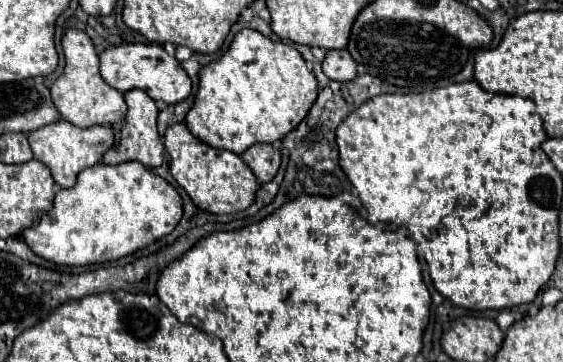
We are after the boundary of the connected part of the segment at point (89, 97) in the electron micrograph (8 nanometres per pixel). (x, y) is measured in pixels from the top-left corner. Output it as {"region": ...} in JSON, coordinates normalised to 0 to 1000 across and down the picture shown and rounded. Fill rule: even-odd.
{"region":[[[121,80],[110,108],[110,135],[117,152],[114,202],[96,224],[89,240],[96,290],[103,296],[107,318],[139,351],[163,351],[163,345],[202,345],[220,334],[227,290],[220,262],[188,235],[178,213],[178,163],[171,152],[163,108],[139,80]]]}

